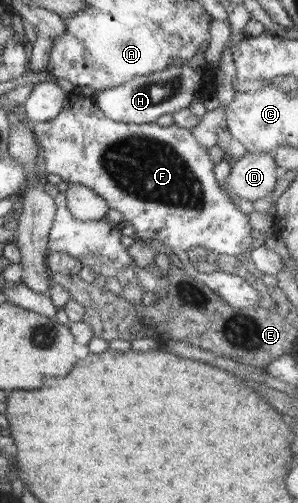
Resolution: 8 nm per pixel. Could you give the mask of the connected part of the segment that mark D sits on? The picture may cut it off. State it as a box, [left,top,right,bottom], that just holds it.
[224,152,280,201]

